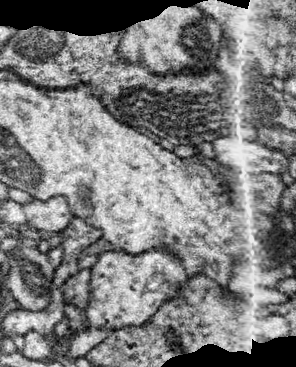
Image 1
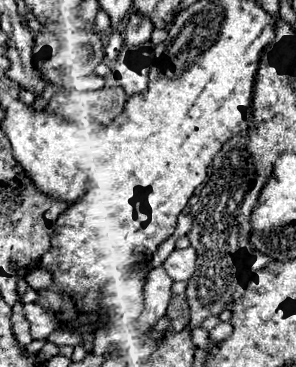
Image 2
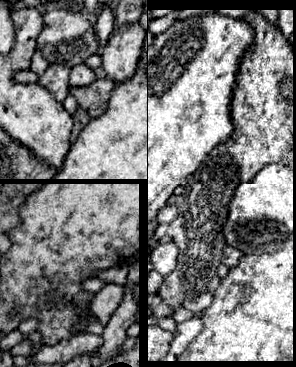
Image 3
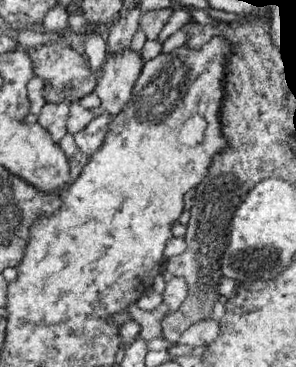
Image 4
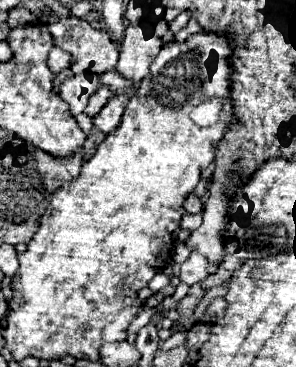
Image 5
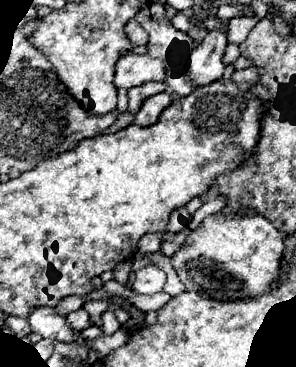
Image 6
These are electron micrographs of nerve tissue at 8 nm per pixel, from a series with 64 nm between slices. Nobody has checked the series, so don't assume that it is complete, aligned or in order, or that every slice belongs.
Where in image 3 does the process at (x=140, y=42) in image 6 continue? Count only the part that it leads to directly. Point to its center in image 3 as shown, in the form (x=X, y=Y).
(x=39, y=65)

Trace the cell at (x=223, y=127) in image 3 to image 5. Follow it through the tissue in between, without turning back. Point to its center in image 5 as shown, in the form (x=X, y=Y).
(x=106, y=235)

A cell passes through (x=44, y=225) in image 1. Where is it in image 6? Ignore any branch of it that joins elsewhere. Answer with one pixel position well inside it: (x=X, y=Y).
(x=205, y=67)

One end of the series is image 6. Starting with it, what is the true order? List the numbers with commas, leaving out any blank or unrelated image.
6, 5, 4, 3, 2, 1

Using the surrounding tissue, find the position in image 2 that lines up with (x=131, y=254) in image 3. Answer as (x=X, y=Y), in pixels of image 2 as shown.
(x=157, y=256)

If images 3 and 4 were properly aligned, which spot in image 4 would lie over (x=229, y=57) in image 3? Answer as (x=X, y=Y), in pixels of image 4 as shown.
(x=225, y=73)

